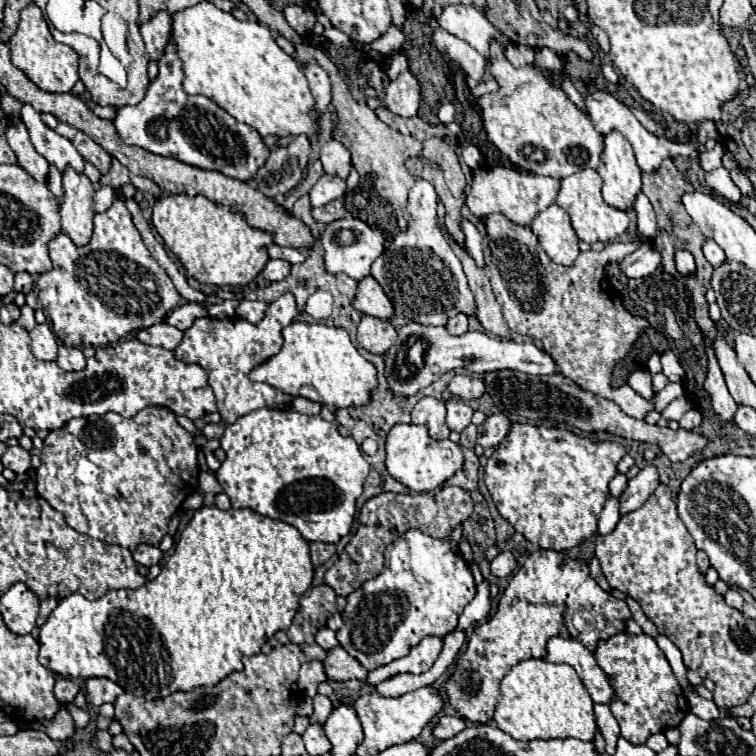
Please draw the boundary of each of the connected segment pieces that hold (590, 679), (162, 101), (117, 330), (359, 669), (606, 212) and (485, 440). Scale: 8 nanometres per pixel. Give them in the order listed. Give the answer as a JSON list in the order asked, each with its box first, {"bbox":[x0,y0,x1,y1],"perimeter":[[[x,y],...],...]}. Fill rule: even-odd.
[{"bbox":[547,637,615,705],"perimeter":[[[551,637],[547,643],[547,661],[551,663],[567,663],[571,665],[585,689],[589,691],[593,703],[609,705],[615,699],[615,689],[611,687],[609,675],[597,665],[593,653],[575,639]]]},{"bbox":[113,43,271,181],"perimeter":[[[169,43],[165,55],[159,61],[159,75],[155,81],[151,81],[147,95],[141,103],[137,103],[135,107],[121,107],[117,109],[117,117],[113,119],[119,137],[127,143],[127,145],[137,145],[143,147],[155,155],[163,155],[163,157],[173,157],[179,159],[187,165],[199,167],[199,169],[207,169],[207,171],[219,171],[227,177],[239,179],[239,181],[249,181],[255,177],[257,169],[263,167],[263,163],[267,161],[267,157],[271,155],[269,147],[263,143],[263,137],[247,123],[237,123],[227,111],[223,111],[217,103],[213,103],[211,99],[203,97],[203,95],[187,95],[181,87],[183,81],[183,73],[181,73],[181,61],[177,57],[177,49],[173,49],[173,45]]]},{"bbox":[37,199,181,347],"perimeter":[[[115,199],[105,213],[95,215],[93,239],[87,247],[77,247],[65,233],[59,233],[49,243],[49,257],[53,261],[53,269],[37,279],[39,301],[43,305],[43,311],[49,319],[53,333],[67,347],[87,347],[87,345],[99,347],[119,341],[121,337],[127,337],[143,327],[161,323],[165,315],[171,309],[175,309],[181,299],[169,275],[151,257],[137,227],[133,225],[131,213],[127,211],[125,203],[119,199]],[[91,275],[97,279],[97,285],[91,285]]]},{"bbox":[323,647,369,681],"perimeter":[[[333,647],[331,651],[327,651],[323,667],[325,667],[327,679],[333,679],[333,681],[347,681],[347,679],[365,681],[369,675],[369,671],[357,659],[349,657],[349,653],[345,653],[345,649],[341,647]]]},{"bbox":[555,169,629,245],"perimeter":[[[581,169],[579,173],[561,179],[561,187],[559,187],[559,193],[555,199],[555,203],[569,213],[571,225],[573,225],[577,237],[589,245],[595,241],[603,241],[603,243],[613,241],[617,235],[625,233],[629,227],[627,213],[621,213],[619,209],[613,209],[603,203],[601,183],[603,181],[595,169]]]},{"bbox":[477,413,511,449],"perimeter":[[[503,413],[491,415],[491,417],[487,417],[487,421],[483,425],[479,425],[479,439],[477,439],[477,443],[483,449],[497,447],[503,441],[503,437],[509,433],[509,427],[511,427],[511,421]]]}]

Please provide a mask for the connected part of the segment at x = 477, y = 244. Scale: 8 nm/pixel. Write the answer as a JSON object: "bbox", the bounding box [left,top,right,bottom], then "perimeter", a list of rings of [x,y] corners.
{"bbox":[461,219,485,267],"perimeter":[[[467,219],[461,221],[461,229],[463,229],[463,233],[465,233],[467,253],[475,259],[475,263],[477,263],[479,267],[483,267],[483,265],[485,265],[485,261],[483,261],[483,237],[481,237],[479,231],[475,229],[475,225],[473,225],[471,221],[467,221]]]}

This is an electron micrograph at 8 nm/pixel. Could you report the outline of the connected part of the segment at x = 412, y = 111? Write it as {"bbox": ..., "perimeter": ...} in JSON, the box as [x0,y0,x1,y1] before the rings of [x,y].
{"bbox":[367,71,421,117],"perimeter":[[[405,71],[385,87],[383,97],[369,97],[367,105],[371,109],[387,107],[391,113],[399,117],[417,117],[419,101],[421,101],[419,83],[411,75],[411,71]]]}

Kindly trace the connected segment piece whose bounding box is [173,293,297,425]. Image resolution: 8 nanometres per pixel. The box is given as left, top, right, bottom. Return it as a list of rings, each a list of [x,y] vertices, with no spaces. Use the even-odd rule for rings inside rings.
[[[285,293],[281,299],[273,301],[261,323],[247,323],[243,319],[225,319],[217,321],[211,317],[199,317],[193,321],[189,329],[183,331],[183,341],[173,349],[175,359],[185,363],[197,363],[207,373],[207,383],[215,393],[219,415],[227,425],[243,417],[245,413],[251,413],[261,407],[279,409],[281,401],[289,401],[289,395],[273,389],[265,383],[251,383],[249,371],[265,361],[265,357],[271,357],[277,353],[283,345],[281,329],[293,321],[297,315],[295,297],[291,293]]]

